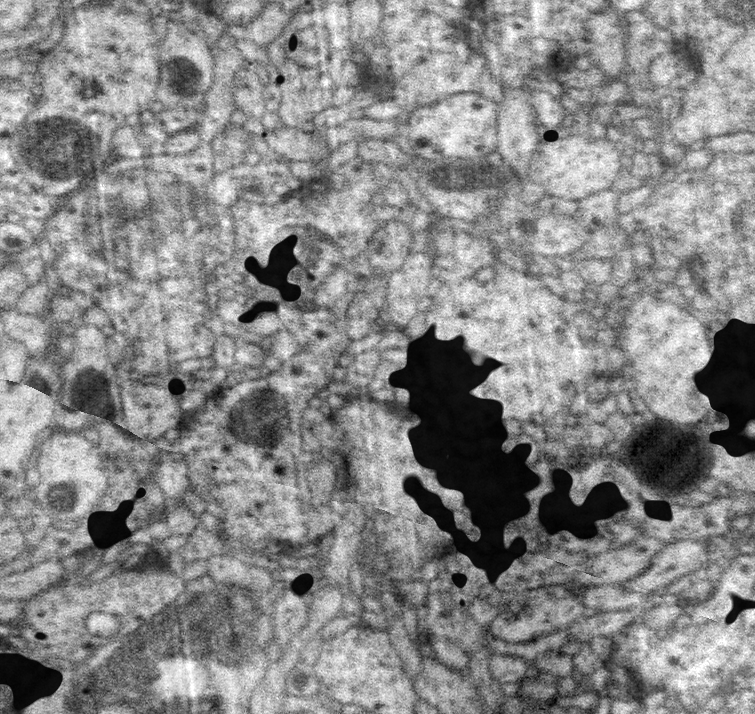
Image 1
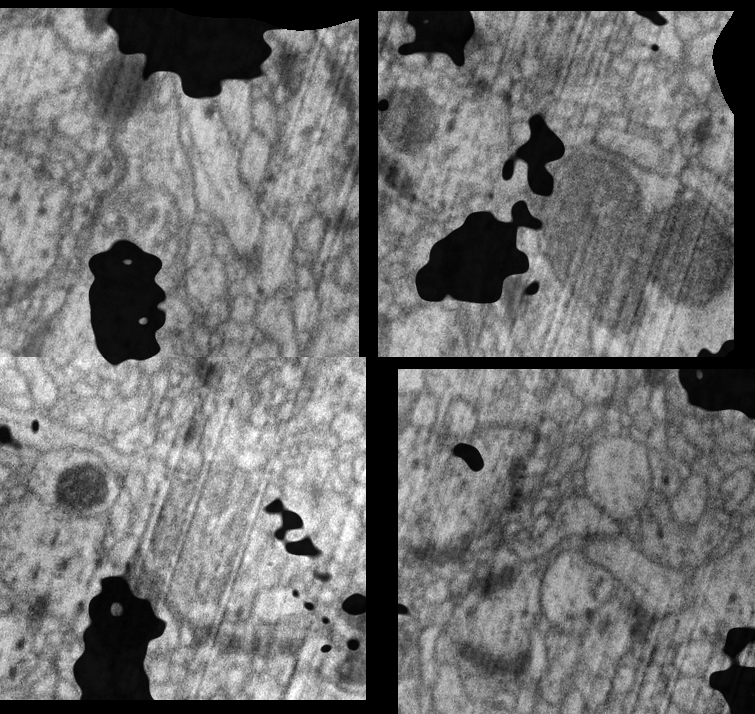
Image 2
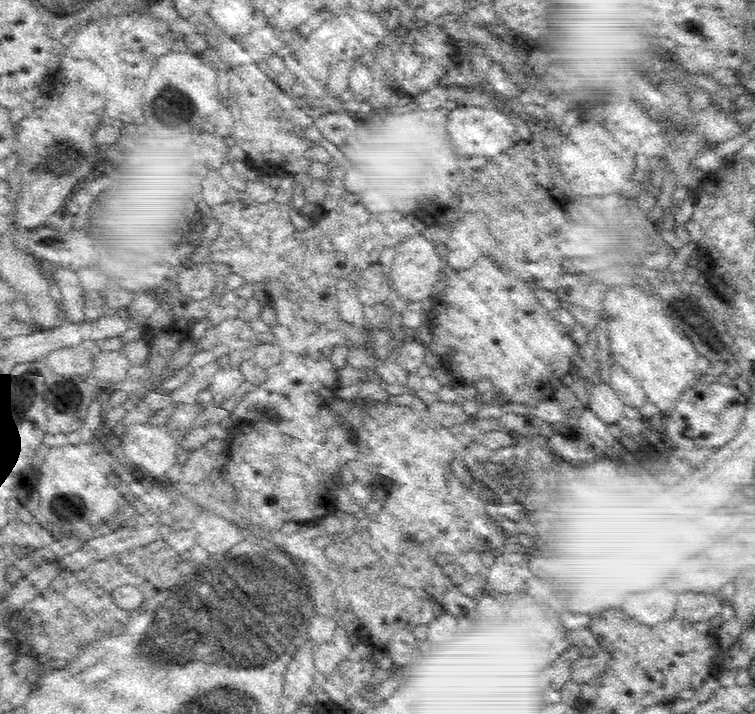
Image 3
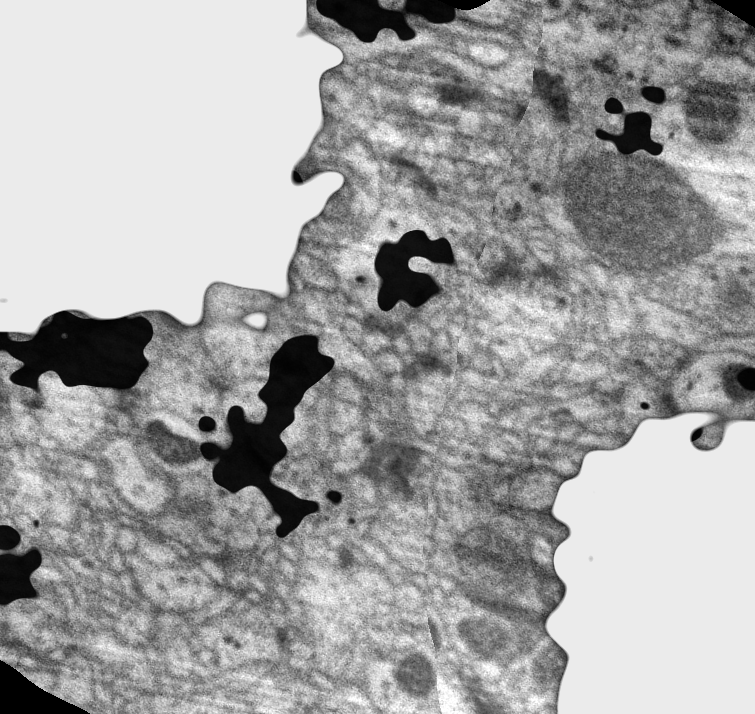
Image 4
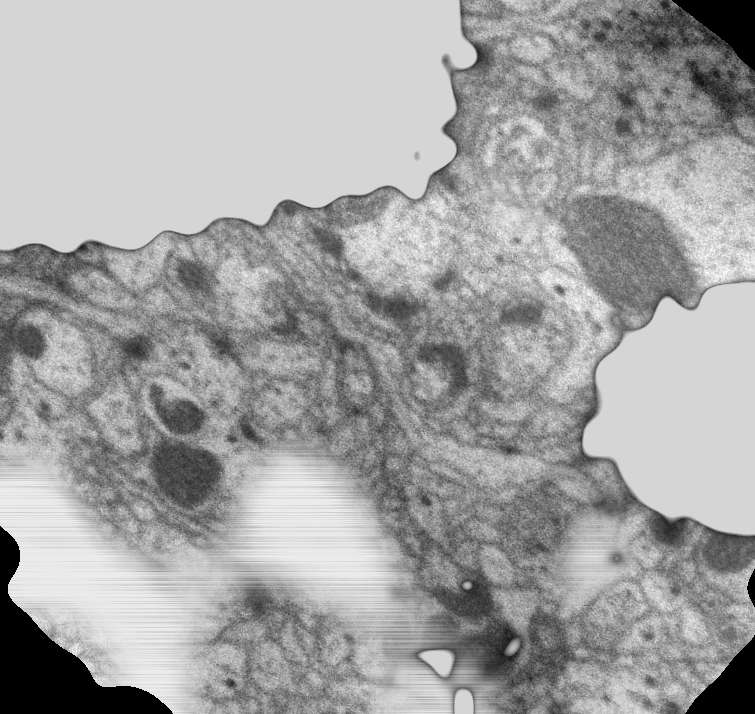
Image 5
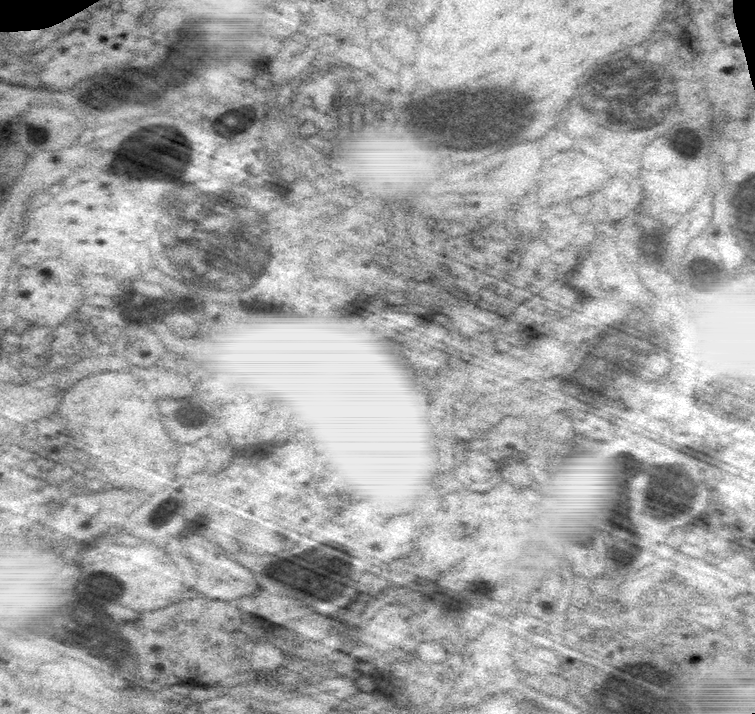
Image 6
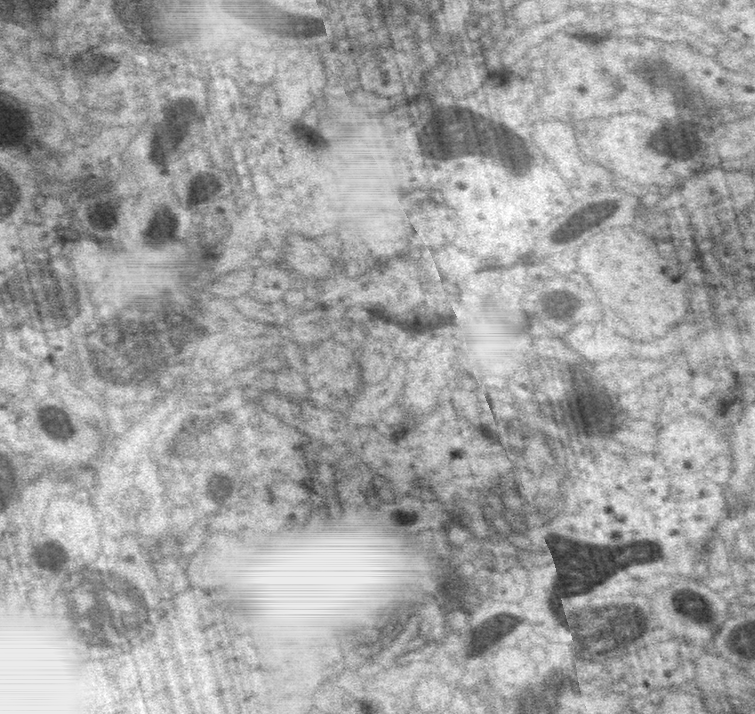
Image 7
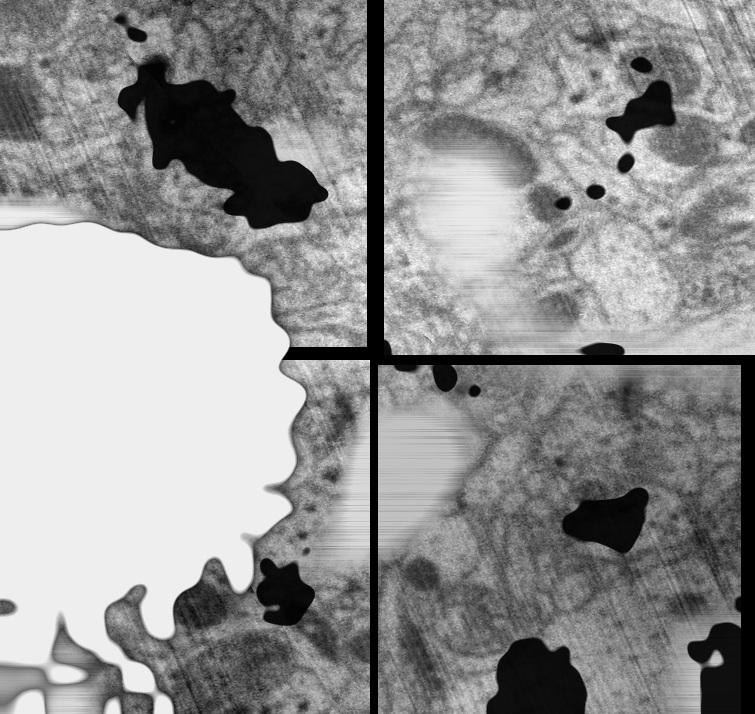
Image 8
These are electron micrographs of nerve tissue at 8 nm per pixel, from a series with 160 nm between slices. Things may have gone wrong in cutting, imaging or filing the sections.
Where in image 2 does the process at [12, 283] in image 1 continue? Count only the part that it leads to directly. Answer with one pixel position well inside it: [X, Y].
[265, 693]

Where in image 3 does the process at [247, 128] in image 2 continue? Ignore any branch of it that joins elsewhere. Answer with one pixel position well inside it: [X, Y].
[707, 573]

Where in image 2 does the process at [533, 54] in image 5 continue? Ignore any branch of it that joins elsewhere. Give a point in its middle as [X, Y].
[306, 308]

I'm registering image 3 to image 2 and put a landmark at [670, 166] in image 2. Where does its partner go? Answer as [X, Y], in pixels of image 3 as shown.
[285, 693]

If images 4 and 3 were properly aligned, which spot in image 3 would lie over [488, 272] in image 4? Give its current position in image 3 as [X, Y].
[338, 474]

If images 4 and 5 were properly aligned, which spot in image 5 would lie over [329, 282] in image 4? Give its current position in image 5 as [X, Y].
[341, 259]

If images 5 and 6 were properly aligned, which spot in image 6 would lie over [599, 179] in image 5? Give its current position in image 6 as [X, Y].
[414, 75]

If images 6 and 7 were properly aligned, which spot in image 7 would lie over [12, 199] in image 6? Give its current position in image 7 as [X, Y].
[716, 537]

